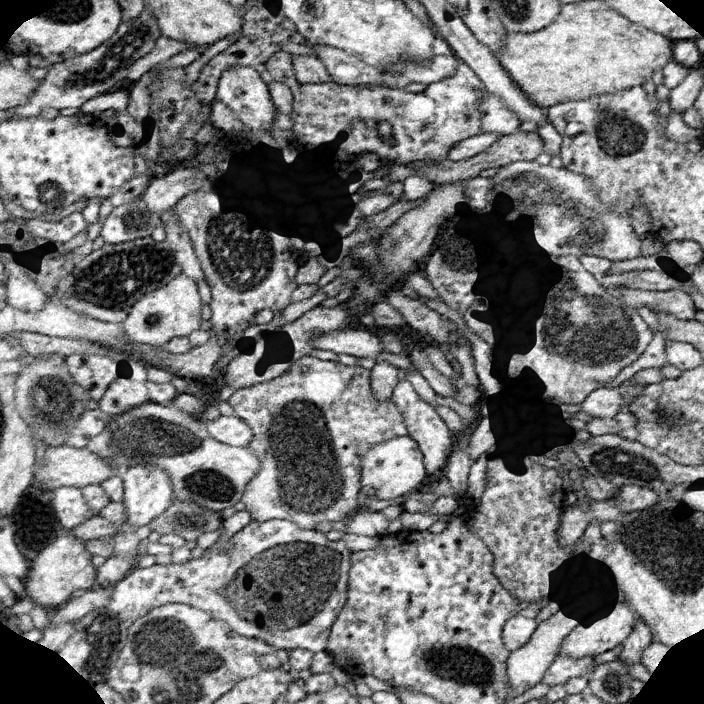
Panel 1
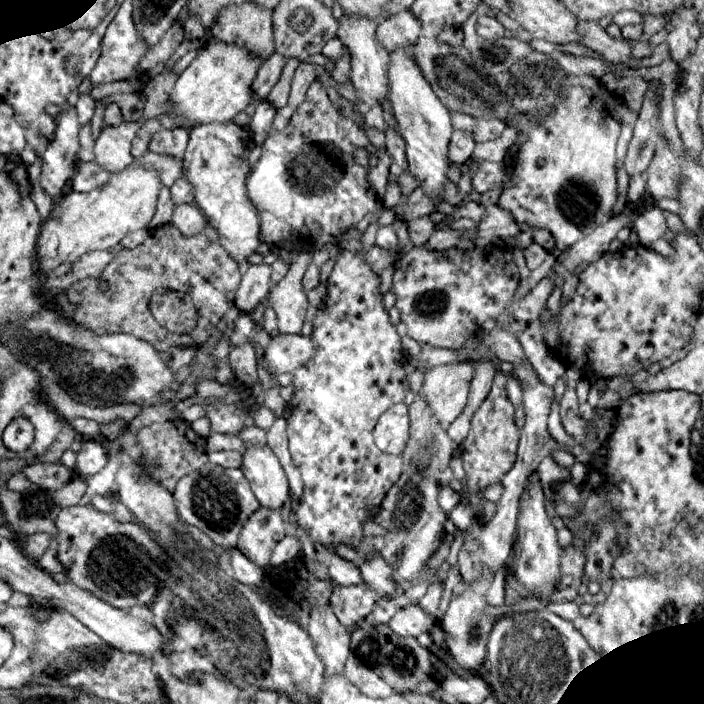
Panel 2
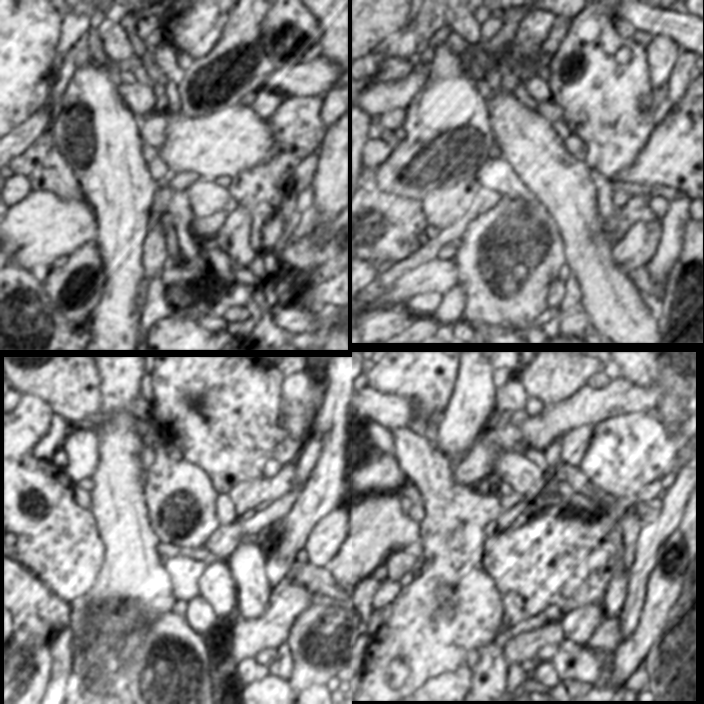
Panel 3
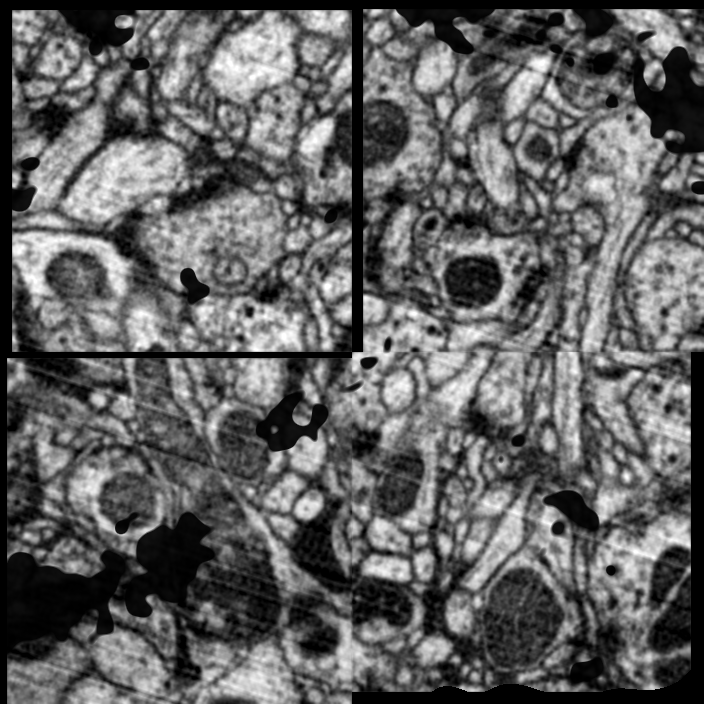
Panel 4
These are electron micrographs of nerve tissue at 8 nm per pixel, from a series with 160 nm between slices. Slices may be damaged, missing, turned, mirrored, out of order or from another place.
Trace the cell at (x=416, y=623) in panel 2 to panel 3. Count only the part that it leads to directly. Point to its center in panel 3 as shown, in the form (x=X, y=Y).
(x=272, y=695)

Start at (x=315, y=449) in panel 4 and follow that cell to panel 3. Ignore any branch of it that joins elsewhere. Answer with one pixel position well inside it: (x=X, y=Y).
(x=247, y=563)

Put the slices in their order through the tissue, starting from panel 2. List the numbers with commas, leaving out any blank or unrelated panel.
2, 4, 3, 1

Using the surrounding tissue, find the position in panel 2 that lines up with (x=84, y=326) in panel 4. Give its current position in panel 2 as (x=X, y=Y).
(x=41, y=390)

